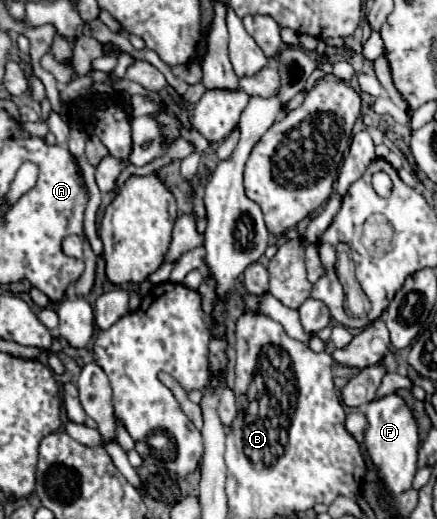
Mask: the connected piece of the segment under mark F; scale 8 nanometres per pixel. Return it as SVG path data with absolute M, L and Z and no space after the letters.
M391 393L379 401L371 401L365 409L365 415L367 415L369 425L367 425L367 431L363 437L363 445L387 489L385 495L395 497L399 493L409 491L415 471L417 471L417 449L419 449L417 423L413 419L409 407L403 403L403 399L399 395Z

